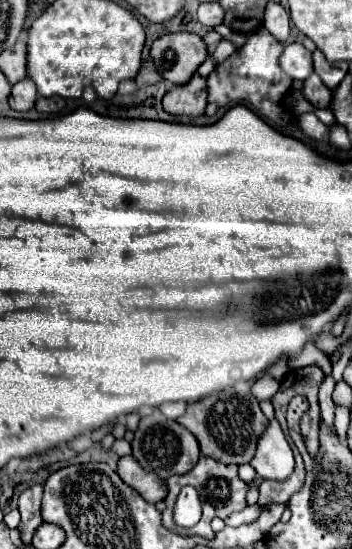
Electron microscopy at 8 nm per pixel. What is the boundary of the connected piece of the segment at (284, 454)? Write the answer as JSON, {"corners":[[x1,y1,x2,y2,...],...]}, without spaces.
{"corners":[[275,419,269,421,265,433,257,441,257,451,251,459,251,465,261,479,285,481,293,473,293,451]]}

